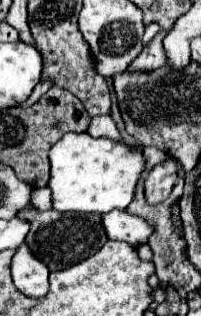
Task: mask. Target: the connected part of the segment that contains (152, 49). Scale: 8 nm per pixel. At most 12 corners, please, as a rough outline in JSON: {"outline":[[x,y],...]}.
{"outline":[[164,35],[144,45],[128,71],[158,69],[166,63]]}

